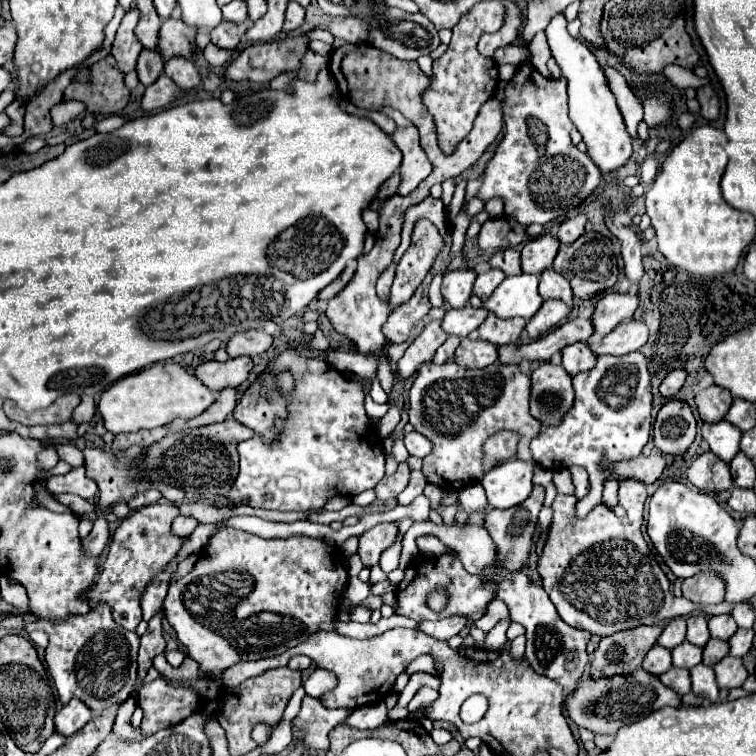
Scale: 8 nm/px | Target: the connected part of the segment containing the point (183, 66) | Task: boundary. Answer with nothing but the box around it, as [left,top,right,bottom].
[165,57,201,91]

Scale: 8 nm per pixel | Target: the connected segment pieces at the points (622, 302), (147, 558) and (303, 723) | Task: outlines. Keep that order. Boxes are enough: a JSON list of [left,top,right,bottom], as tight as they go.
[[591,293,639,337],[87,501,187,631],[291,695,351,751]]

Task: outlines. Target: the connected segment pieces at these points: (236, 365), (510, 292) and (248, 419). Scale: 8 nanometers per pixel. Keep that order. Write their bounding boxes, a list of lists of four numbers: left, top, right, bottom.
[[195,357,253,391],[483,273,543,319],[233,365,295,445]]

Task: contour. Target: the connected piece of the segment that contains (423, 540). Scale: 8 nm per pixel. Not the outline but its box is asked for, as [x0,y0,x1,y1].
[417,535,455,557]

